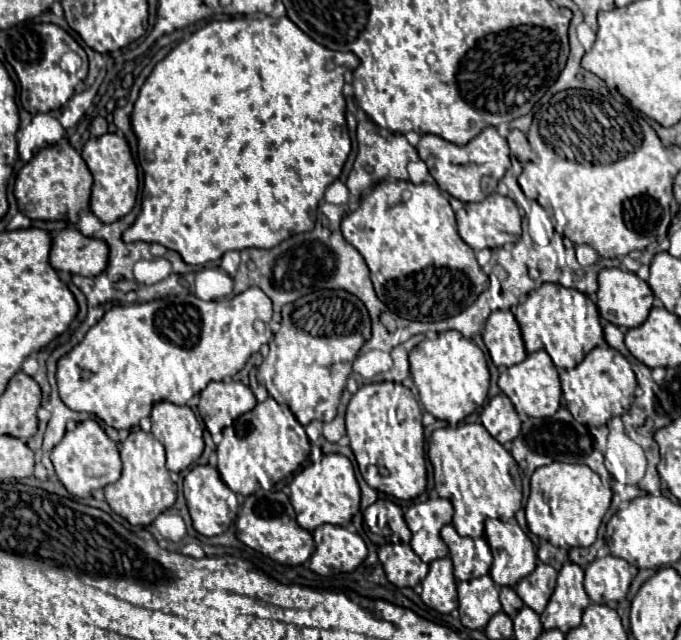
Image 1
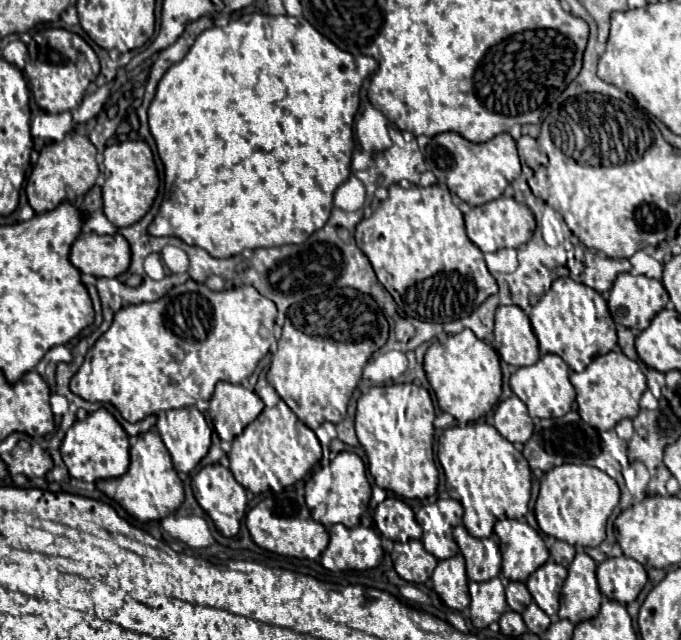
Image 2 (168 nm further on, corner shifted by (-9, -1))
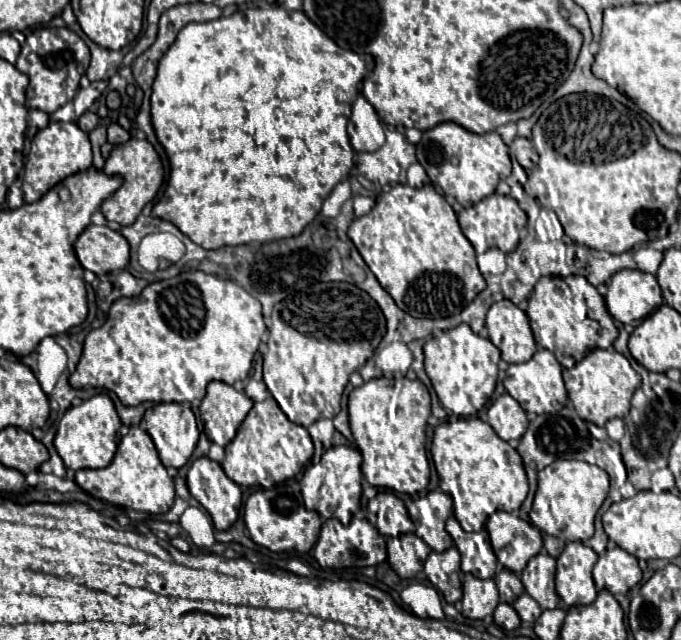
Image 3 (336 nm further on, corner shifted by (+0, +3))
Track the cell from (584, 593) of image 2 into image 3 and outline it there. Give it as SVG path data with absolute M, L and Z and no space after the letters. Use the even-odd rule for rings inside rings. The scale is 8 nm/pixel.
M569 542L557 558L557 592L567 608L591 604L597 596L591 570L597 562L595 550L583 542Z

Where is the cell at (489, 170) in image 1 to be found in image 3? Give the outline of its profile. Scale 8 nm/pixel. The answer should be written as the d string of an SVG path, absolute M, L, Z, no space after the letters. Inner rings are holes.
M443 122L425 130L421 142L417 144L417 160L423 164L431 182L437 184L445 196L455 198L463 206L477 204L479 200L491 196L499 180L511 174L509 150L497 132L473 134L457 122Z

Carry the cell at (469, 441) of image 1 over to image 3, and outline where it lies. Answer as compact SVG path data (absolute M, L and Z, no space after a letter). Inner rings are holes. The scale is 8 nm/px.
M476 416L439 424L433 434L431 456L439 474L439 486L453 498L455 518L465 532L482 530L487 518L497 510L517 512L529 492L519 452Z

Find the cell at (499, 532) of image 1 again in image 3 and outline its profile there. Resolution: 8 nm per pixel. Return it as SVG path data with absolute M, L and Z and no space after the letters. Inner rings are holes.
M495 512L487 520L487 532L497 560L515 574L519 574L529 558L543 548L541 532L523 518L507 512Z

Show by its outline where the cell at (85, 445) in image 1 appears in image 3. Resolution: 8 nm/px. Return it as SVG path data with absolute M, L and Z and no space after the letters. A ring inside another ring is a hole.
M95 394L93 398L81 402L79 406L69 408L57 428L55 448L63 458L65 466L71 470L81 468L105 468L111 464L117 444L121 440L121 418L115 410L113 400L107 394Z

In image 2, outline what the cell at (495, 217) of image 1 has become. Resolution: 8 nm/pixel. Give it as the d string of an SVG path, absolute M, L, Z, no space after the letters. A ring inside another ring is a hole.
M496 198L488 204L470 208L470 212L464 216L466 220L466 234L468 238L486 254L486 252L496 252L500 248L518 248L520 244L528 242L534 232L534 216L528 210L526 204L516 202L514 198Z

